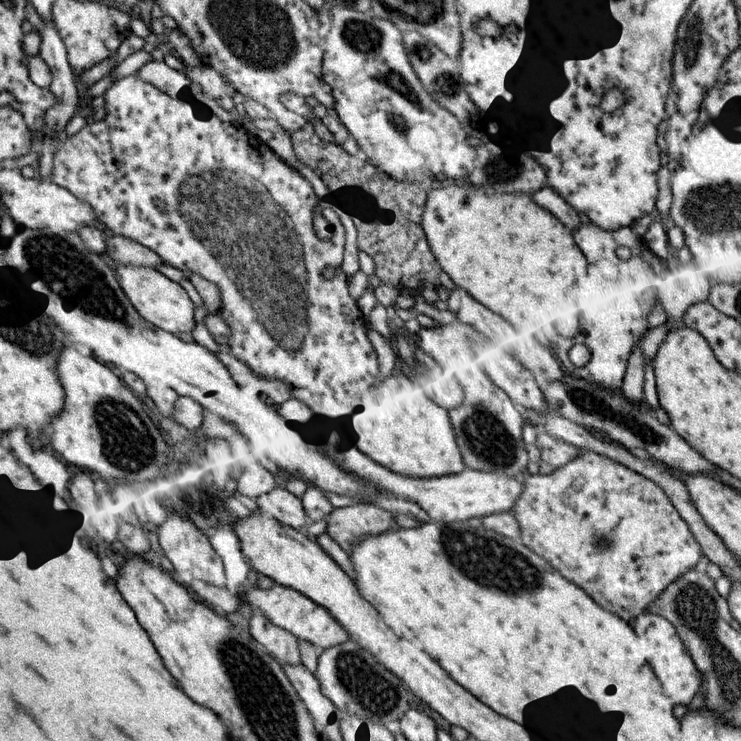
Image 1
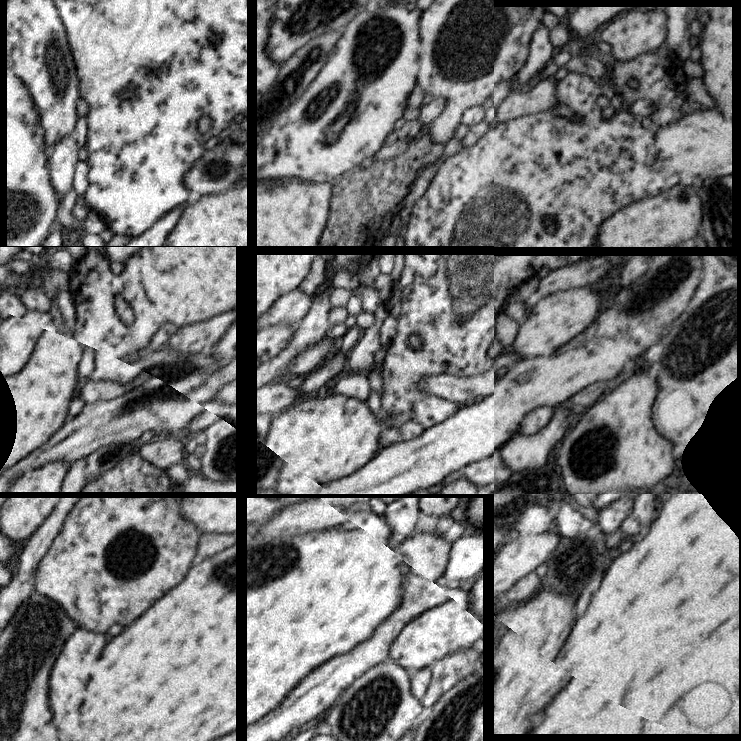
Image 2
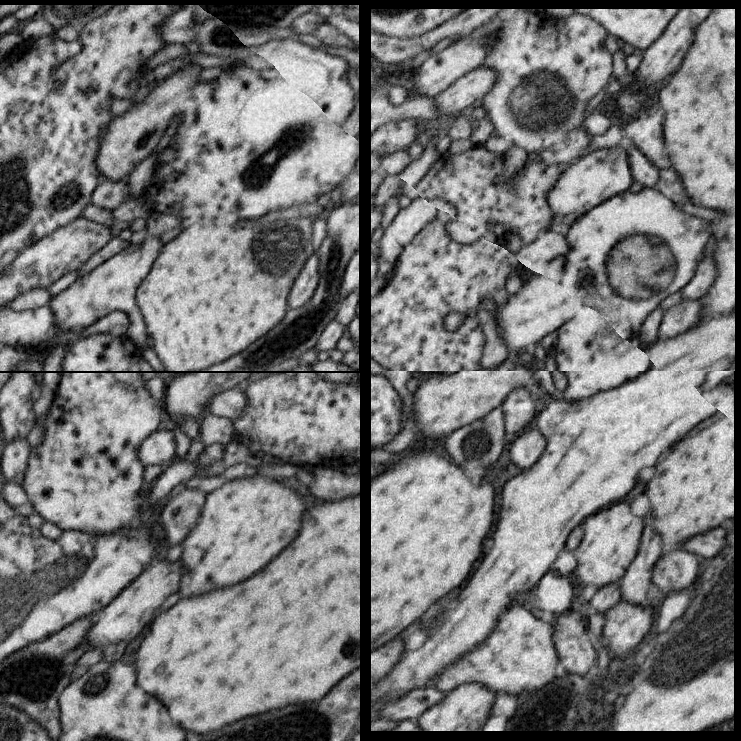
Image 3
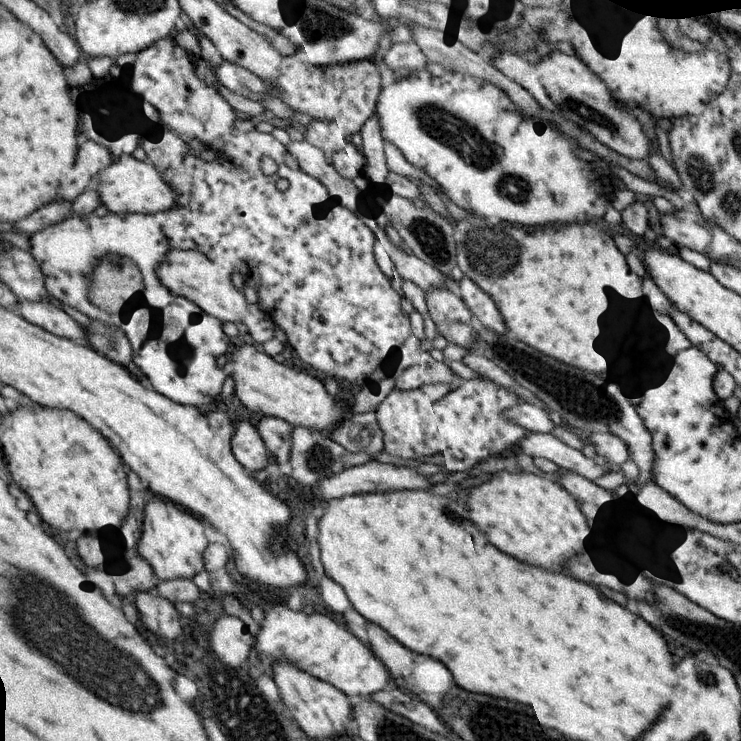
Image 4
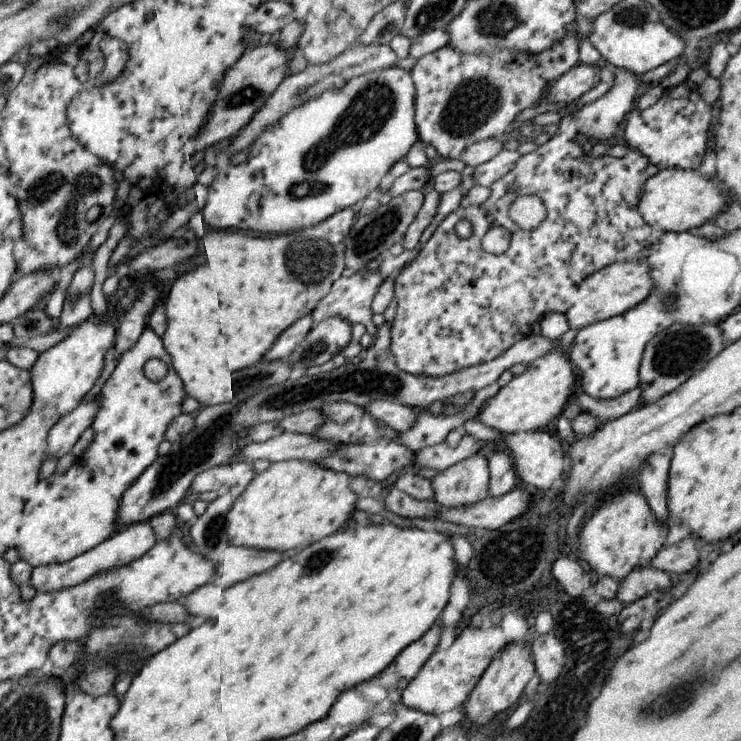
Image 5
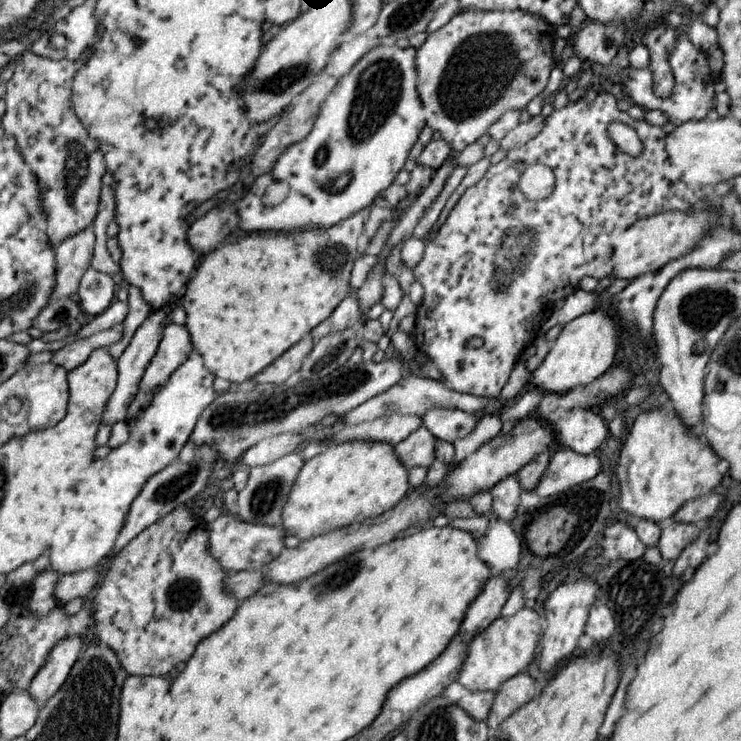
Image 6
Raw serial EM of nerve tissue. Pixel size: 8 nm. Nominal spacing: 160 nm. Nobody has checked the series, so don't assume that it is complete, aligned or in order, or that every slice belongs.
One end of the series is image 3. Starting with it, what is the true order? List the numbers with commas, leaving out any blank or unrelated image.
3, 4, 5, 6, 2, 1

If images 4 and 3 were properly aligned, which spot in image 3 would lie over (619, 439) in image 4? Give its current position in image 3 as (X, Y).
(171, 433)

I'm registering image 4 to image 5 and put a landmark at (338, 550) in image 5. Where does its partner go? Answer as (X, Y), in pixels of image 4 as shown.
(448, 522)

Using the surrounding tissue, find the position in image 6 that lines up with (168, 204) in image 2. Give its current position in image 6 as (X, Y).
(193, 254)

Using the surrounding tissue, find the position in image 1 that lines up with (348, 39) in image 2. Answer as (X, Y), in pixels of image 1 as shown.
(398, 44)

